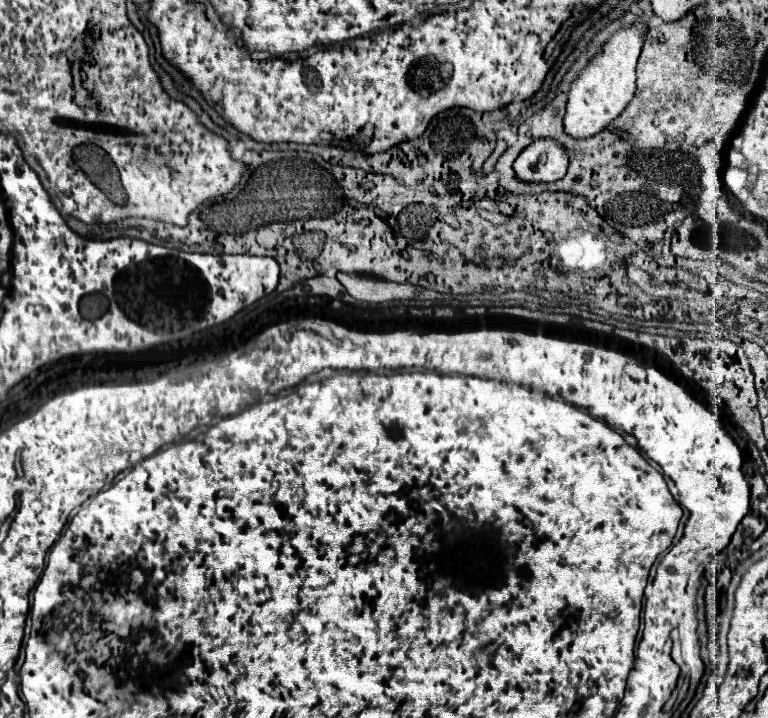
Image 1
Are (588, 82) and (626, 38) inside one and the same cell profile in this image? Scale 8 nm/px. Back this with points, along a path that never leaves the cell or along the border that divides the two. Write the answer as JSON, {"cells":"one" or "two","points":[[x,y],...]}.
{"cells":"one","points":[[611,63]]}

